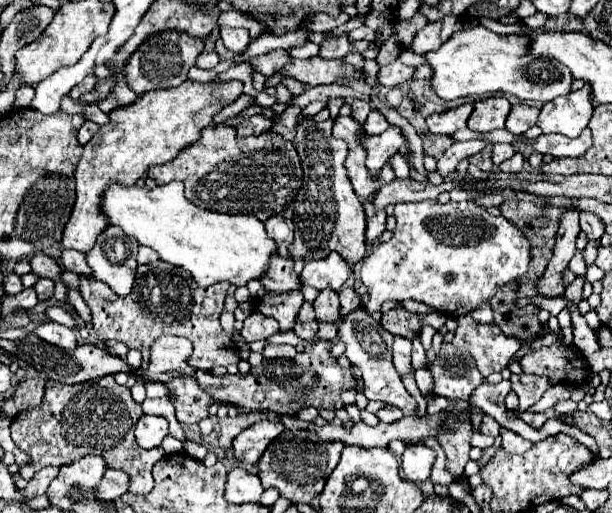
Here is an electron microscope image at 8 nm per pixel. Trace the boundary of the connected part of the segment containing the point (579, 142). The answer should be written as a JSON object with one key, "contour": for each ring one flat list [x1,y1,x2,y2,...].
{"contour":[[586,128,578,138,570,140,562,134,542,134,532,142,534,150,540,154,550,154,554,158,578,158,592,146,592,134]]}

